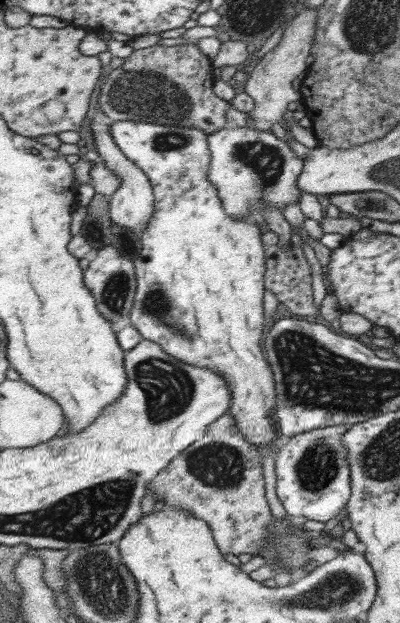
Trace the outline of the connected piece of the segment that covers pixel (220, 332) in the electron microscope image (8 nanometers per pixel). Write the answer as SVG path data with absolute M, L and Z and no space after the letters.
M132 120L115 121L111 124L111 135L122 152L135 162L148 176L154 189L155 214L151 224L142 232L141 253L134 260L137 268L137 293L131 315L131 324L141 333L144 339L152 340L162 345L162 348L174 358L199 366L200 368L211 368L216 372L222 372L222 376L229 382L231 388L231 402L229 413L234 419L238 420L238 429L246 437L248 443L254 447L274 446L274 440L279 437L278 420L275 417L276 402L279 400L277 391L277 380L273 371L273 366L262 352L262 337L264 335L264 274L266 274L266 254L263 243L263 229L248 218L232 218L225 211L224 201L220 199L216 186L208 178L211 152L209 144L209 134L201 128L190 126L170 126L169 124L152 124L145 122L134 122Z

